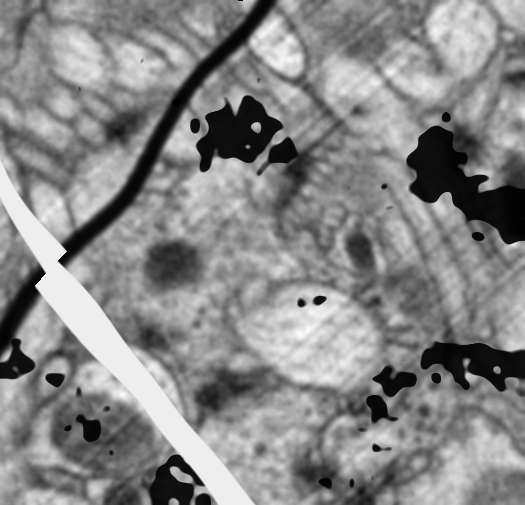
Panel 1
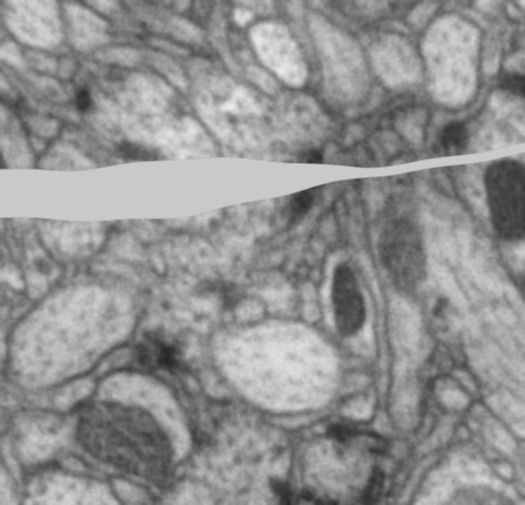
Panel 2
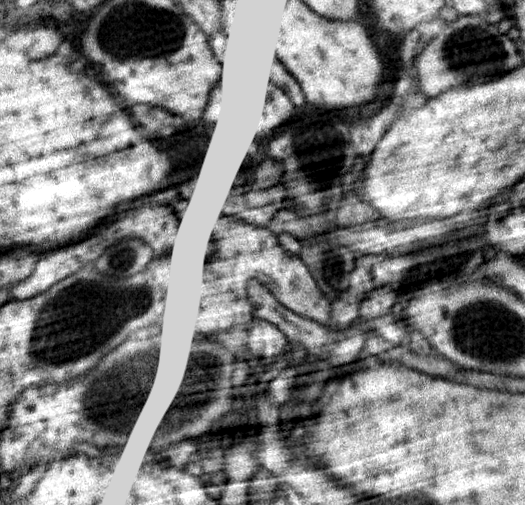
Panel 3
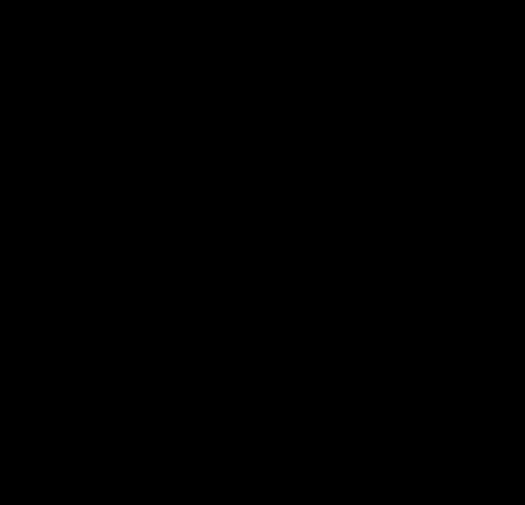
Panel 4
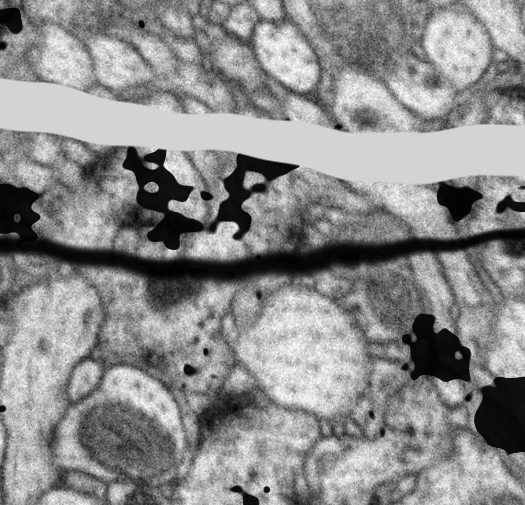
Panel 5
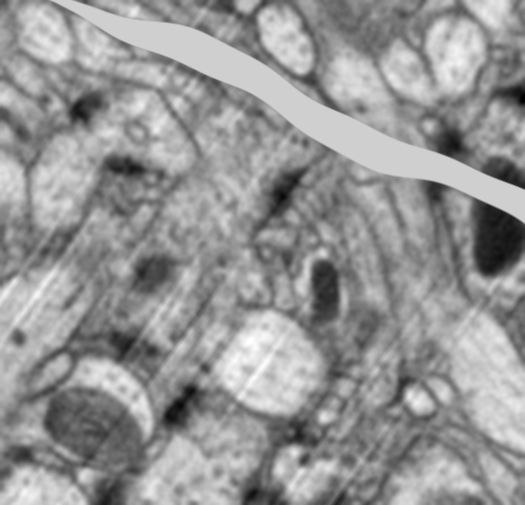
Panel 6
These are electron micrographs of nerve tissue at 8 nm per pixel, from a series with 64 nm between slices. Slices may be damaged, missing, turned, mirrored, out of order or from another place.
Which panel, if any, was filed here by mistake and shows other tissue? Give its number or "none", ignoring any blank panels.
3

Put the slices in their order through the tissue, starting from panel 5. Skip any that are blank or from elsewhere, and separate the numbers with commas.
5, 1, 6, 2

